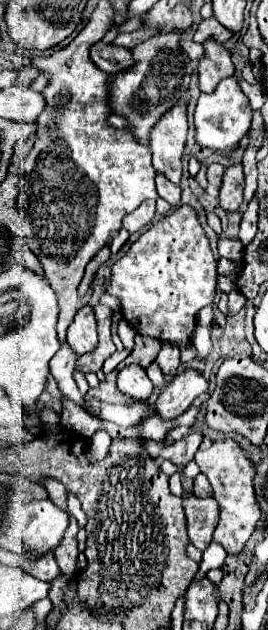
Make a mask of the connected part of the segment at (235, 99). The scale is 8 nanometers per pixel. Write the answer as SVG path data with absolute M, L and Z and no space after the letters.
M224 78L214 92L202 94L194 112L194 124L196 124L196 144L202 148L216 150L222 156L230 156L236 148L238 142L248 134L250 130L250 120L252 120L252 108L242 94L236 78Z

